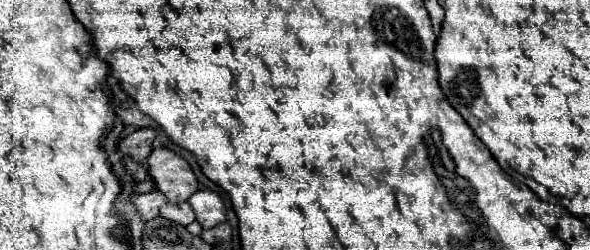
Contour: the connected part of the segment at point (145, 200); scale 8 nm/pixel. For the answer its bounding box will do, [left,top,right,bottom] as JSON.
[132,190,168,220]

